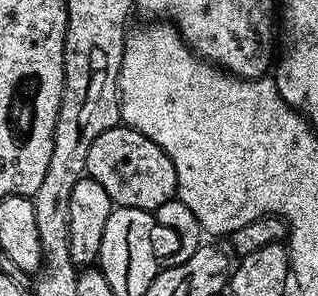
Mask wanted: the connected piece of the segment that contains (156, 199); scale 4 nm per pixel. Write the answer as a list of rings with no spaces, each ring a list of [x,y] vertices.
[[[118,125],[101,132],[97,140],[93,140],[93,148],[89,148],[86,173],[105,192],[109,192],[115,206],[128,206],[142,210],[155,211],[161,204],[172,201],[176,197],[175,185],[177,172],[173,168],[173,160],[149,140],[149,136],[141,136],[132,126]]]

